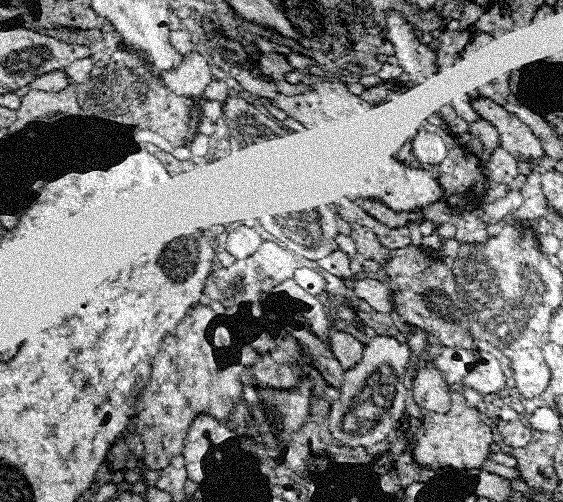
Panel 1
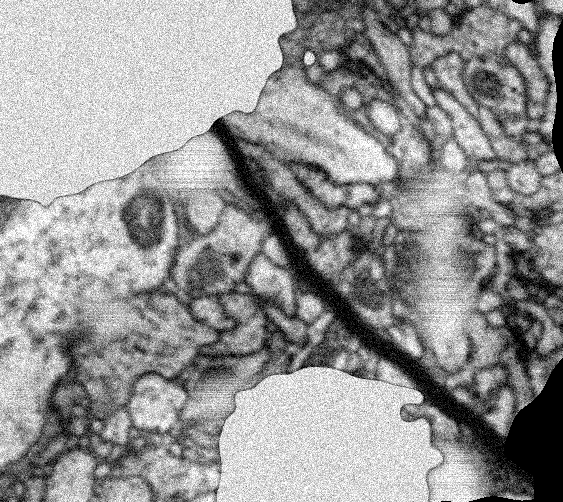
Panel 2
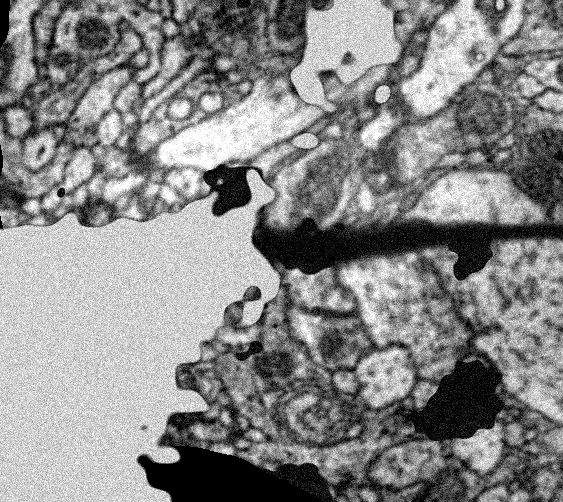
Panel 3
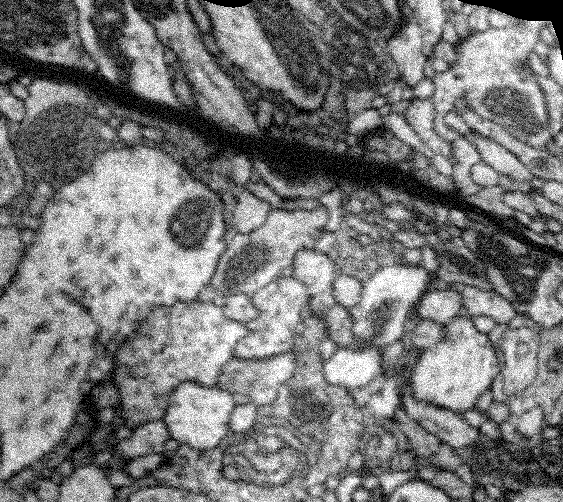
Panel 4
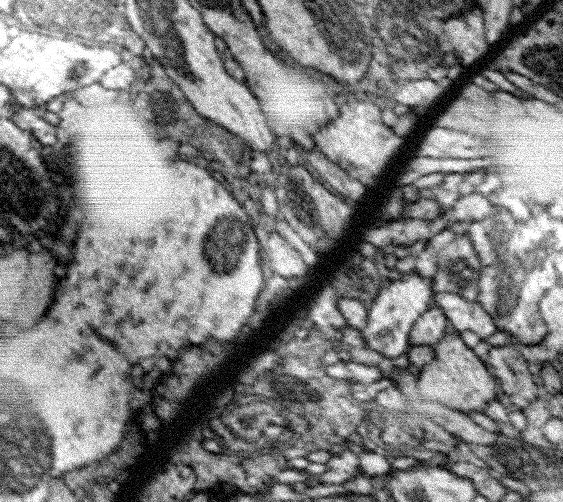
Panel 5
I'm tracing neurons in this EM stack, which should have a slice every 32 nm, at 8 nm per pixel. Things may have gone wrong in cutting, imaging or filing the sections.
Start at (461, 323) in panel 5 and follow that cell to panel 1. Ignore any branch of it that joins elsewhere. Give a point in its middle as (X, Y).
(489, 377)

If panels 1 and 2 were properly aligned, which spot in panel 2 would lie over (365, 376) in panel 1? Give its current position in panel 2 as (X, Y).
(323, 326)

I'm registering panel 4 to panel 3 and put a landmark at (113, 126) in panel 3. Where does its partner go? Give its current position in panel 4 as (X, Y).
(479, 174)

